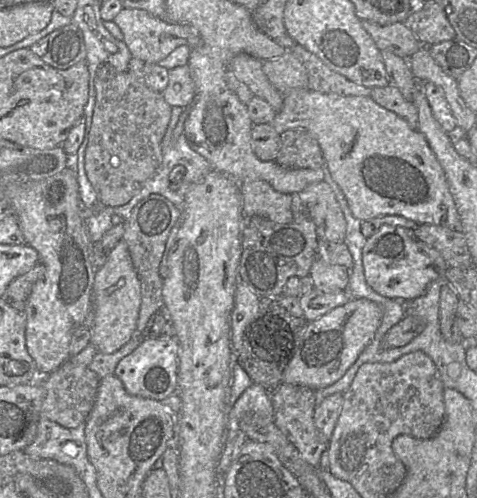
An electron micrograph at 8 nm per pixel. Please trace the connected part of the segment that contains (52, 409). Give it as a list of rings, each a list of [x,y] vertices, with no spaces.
[[[69,358],[42,381],[43,400],[40,418],[46,418],[67,429],[85,423],[94,405],[100,380],[88,366],[76,364]]]

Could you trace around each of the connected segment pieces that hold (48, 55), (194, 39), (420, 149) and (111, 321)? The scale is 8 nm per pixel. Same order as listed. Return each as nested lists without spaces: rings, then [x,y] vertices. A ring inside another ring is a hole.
[[[74,24],[54,30],[29,48],[47,65],[65,70],[86,60],[86,48],[81,30]]]
[[[123,7],[113,22],[119,26],[123,34],[123,42],[132,57],[152,64],[158,64],[178,46],[188,46],[193,49],[203,44],[199,32],[191,25],[167,22],[142,9]]]
[[[291,89],[283,94],[284,103],[280,111],[277,112],[271,126],[279,133],[286,130],[301,128],[308,131],[318,142],[327,168],[337,185],[342,190],[348,206],[353,216],[361,221],[374,219],[386,215],[400,215],[417,224],[433,224],[447,227],[453,230],[459,230],[460,217],[454,202],[454,198],[450,192],[449,184],[445,172],[440,165],[437,157],[430,148],[425,136],[418,131],[418,129],[411,129],[408,123],[401,117],[397,116],[394,112],[377,104],[371,96],[340,96],[337,94],[326,94],[321,92],[312,91],[309,89]]]
[[[122,239],[109,253],[105,263],[96,270],[93,283],[94,322],[90,328],[92,344],[97,353],[110,354],[119,350],[136,330],[141,303],[140,282],[128,247]]]

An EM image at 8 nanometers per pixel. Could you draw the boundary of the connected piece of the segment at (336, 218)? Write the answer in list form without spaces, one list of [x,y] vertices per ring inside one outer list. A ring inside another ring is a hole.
[[[322,180],[307,185],[298,194],[316,226],[318,238],[344,242],[346,220],[331,187]]]

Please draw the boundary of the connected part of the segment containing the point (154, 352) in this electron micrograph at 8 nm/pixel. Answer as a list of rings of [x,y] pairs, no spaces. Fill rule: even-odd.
[[[145,338],[130,354],[123,357],[113,373],[133,396],[163,400],[177,389],[178,343],[175,338]]]

